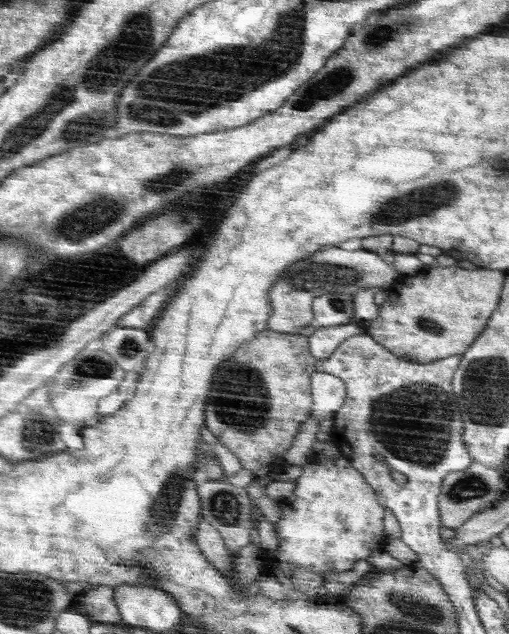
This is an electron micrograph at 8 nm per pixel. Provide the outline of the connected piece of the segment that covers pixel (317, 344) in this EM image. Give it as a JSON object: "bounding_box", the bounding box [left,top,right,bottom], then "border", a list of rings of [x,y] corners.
{"bounding_box":[309,321,364,371],"border":[[[353,321],[341,326],[316,328],[315,333],[309,337],[310,351],[316,359],[316,370],[320,371],[320,364],[334,354],[342,342],[363,331],[364,327]]]}

